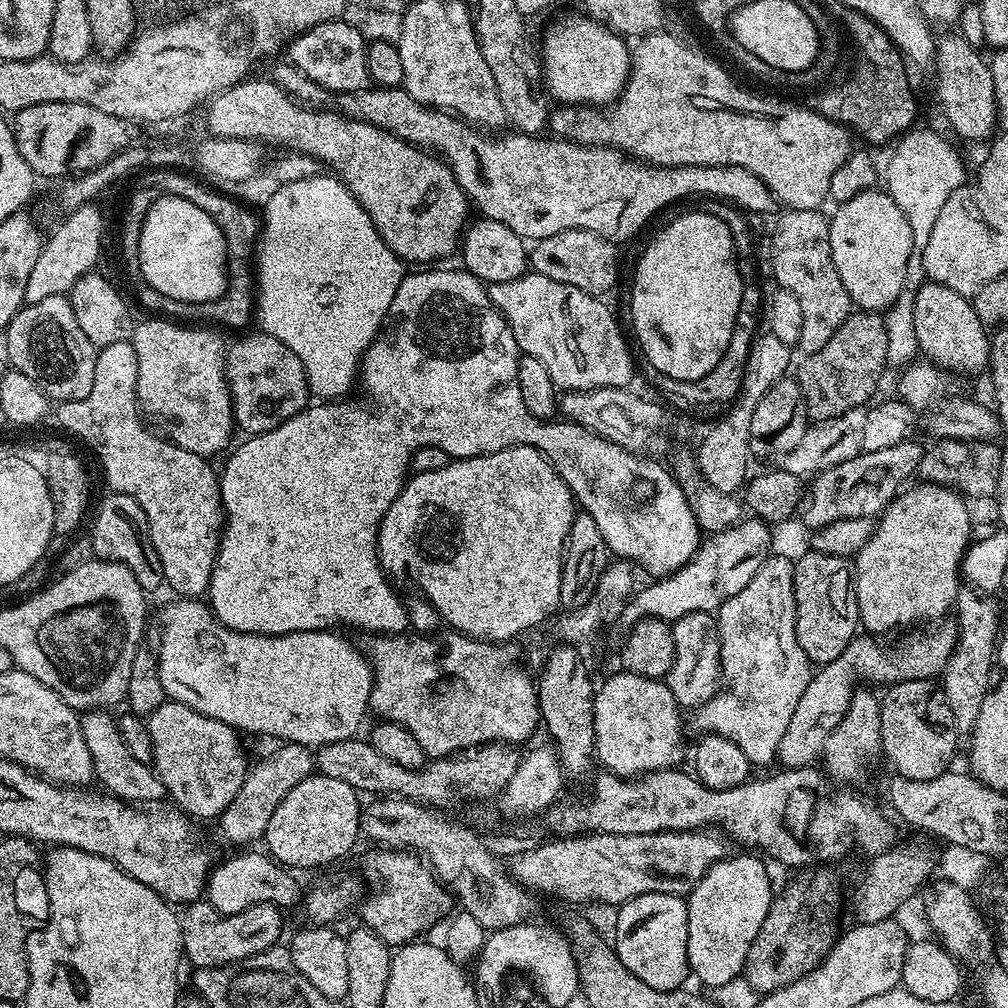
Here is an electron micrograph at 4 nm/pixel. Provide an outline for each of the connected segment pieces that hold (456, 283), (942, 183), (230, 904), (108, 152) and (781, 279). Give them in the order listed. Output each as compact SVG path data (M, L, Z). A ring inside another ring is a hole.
M416 270L405 275L404 281L394 294L394 302L390 302L388 318L382 325L382 331L364 351L364 358L358 365L358 380L364 383L364 392L372 396L376 403L376 412L372 408L363 408L360 404L351 404L351 399L344 398L339 402L316 402L294 414L282 426L269 432L257 432L249 435L245 444L236 448L236 453L224 464L224 472L219 473L220 502L224 506L225 525L220 534L220 552L216 556L216 565L212 567L212 578L206 589L212 613L225 628L236 632L256 632L260 636L285 636L291 632L322 632L335 629L335 624L349 624L352 628L365 628L368 634L404 634L409 631L408 609L405 601L396 597L394 589L388 585L389 577L380 566L378 541L380 538L380 523L390 510L390 506L400 497L409 475L408 463L419 448L441 448L448 458L467 458L469 456L488 456L491 452L500 452L503 448L512 448L515 444L529 444L548 459L553 470L560 475L562 482L571 490L579 507L598 522L598 530L602 530L602 538L608 543L609 553L618 555L633 565L645 568L649 577L663 578L672 575L683 564L692 559L696 549L702 543L702 533L696 525L688 499L680 489L680 483L660 464L646 459L643 455L628 452L612 441L600 437L597 433L571 422L549 422L534 418L530 410L526 410L526 402L522 402L522 386L518 386L518 366L522 355L516 344L514 334L508 328L508 321L499 312L488 296L487 287L477 276L467 270L460 272L428 272L432 270Z
M913 127L895 141L896 149L888 160L888 185L886 191L894 198L898 210L906 214L906 222L910 222L910 238L912 249L906 266L904 288L900 296L887 309L884 316L886 326L886 354L889 365L907 365L918 356L918 345L914 334L914 302L916 291L925 283L924 247L930 242L930 233L934 231L934 222L938 222L938 214L942 214L942 206L946 206L946 198L954 194L966 183L964 176L964 160L956 153L956 148L944 136L931 132L928 128Z
M244 850L241 856L228 860L224 865L213 867L206 885L207 899L224 914L238 914L255 904L274 904L287 910L292 903L299 901L302 892L292 881L293 873L285 870L272 859L271 855ZM264 855L264 856L263 856Z
M42 102L38 106L26 106L14 116L18 154L26 158L37 177L67 177L71 164L76 170L89 170L105 164L133 143L132 128L129 121L102 114L102 110L94 110L94 106L70 102Z
M797 208L785 211L772 232L772 272L776 275L775 283L790 290L800 303L802 334L798 348L804 354L822 350L854 308L846 286L842 286L838 266L834 266L828 229L830 220L822 213Z

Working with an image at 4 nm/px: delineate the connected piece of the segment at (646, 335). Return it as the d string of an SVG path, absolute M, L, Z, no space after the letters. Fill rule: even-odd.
M703 210L697 212L684 212L677 220L672 220L648 245L644 248L644 253L640 256L640 261L636 264L636 273L632 276L632 328L636 331L636 336L640 339L640 348L644 351L644 356L648 359L648 368L651 371L660 371L669 375L670 378L678 380L698 380L709 374L718 366L723 358L730 342L731 332L734 330L736 316L739 310L739 302L742 298L746 283L739 276L737 259L732 246L732 235L728 229L728 224L718 217L712 216Z

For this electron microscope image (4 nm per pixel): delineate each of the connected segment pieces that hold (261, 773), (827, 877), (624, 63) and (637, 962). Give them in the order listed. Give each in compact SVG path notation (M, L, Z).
M287 742L281 743L279 747L273 756L266 757L261 764L253 763L249 767L248 776L242 782L242 790L234 794L234 802L230 802L230 806L226 806L226 810L218 817L221 834L232 844L248 846L251 840L259 841L266 826L270 826L274 810L278 810L278 802L282 802L282 798L295 784L313 775L314 752L311 747Z
M812 866L807 870L800 870L784 889L779 889L778 895L773 899L772 905L768 907L766 918L754 938L750 942L750 948L746 954L743 980L752 987L753 993L767 994L777 992L779 988L785 988L793 984L798 978L802 978L810 970L827 956L832 945L836 943L841 935L840 907L846 904L846 896L840 893L840 880L831 872L828 866Z
M587 14L568 16L552 27L542 44L542 79L547 95L564 106L608 106L628 82L630 48L620 33Z
M651 892L645 896L639 896L633 900L627 900L625 904L619 905L616 916L616 940L614 947L622 966L630 970L646 986L663 992L674 992L681 987L684 979L689 979L690 969L688 967L688 906L679 896L667 896Z

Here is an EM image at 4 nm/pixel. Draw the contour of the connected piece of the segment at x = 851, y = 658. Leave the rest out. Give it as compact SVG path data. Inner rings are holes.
M948 628L942 629L941 632L916 631L920 630L912 630L904 634L909 634L909 636L902 637L893 648L880 648L879 642L876 641L879 639L875 635L857 635L856 639L850 642L850 646L846 646L846 650L842 650L842 654L838 654L838 658L834 658L834 662L817 667L811 673L806 690L802 690L802 698L798 698L798 706L794 706L794 718L790 718L790 726L786 726L786 734L782 734L782 742L776 751L776 760L784 763L781 765L785 769L806 768L815 765L821 759L826 738L830 738L830 734L836 729L838 722L842 722L852 697L857 691L856 683L859 680L869 680L872 684L891 686L899 684L902 680L932 680L939 677L952 656L954 635L952 636L952 632Z

